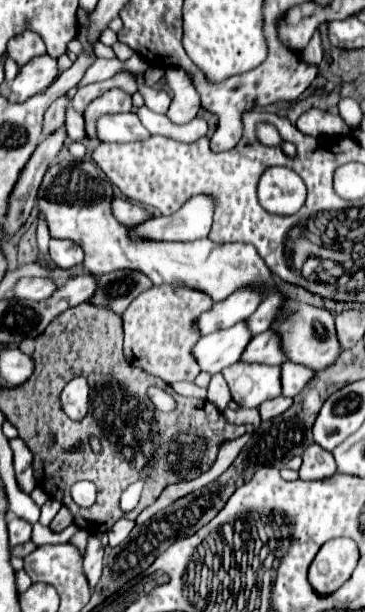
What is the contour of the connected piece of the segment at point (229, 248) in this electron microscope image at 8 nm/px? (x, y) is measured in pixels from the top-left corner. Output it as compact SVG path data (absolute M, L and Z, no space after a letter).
M55 161L49 171L43 177L39 195L37 195L37 203L39 209L45 213L47 225L49 225L49 233L51 237L57 239L71 239L75 243L79 243L85 251L85 267L91 275L105 275L117 269L135 269L145 273L155 285L161 283L171 283L171 285L179 285L179 287L191 287L191 289L199 289L207 295L211 295L213 301L223 301L225 297L229 297L235 289L239 289L241 285L251 285L251 283L263 283L267 287L273 287L273 277L271 271L267 269L267 265L263 263L263 259L259 257L259 253L255 251L253 245L247 243L213 243L211 239L197 239L193 243L157 243L151 239L133 239L131 237L131 227L117 223L117 219L113 219L113 187L111 183L103 177L103 173L91 163L91 161Z

